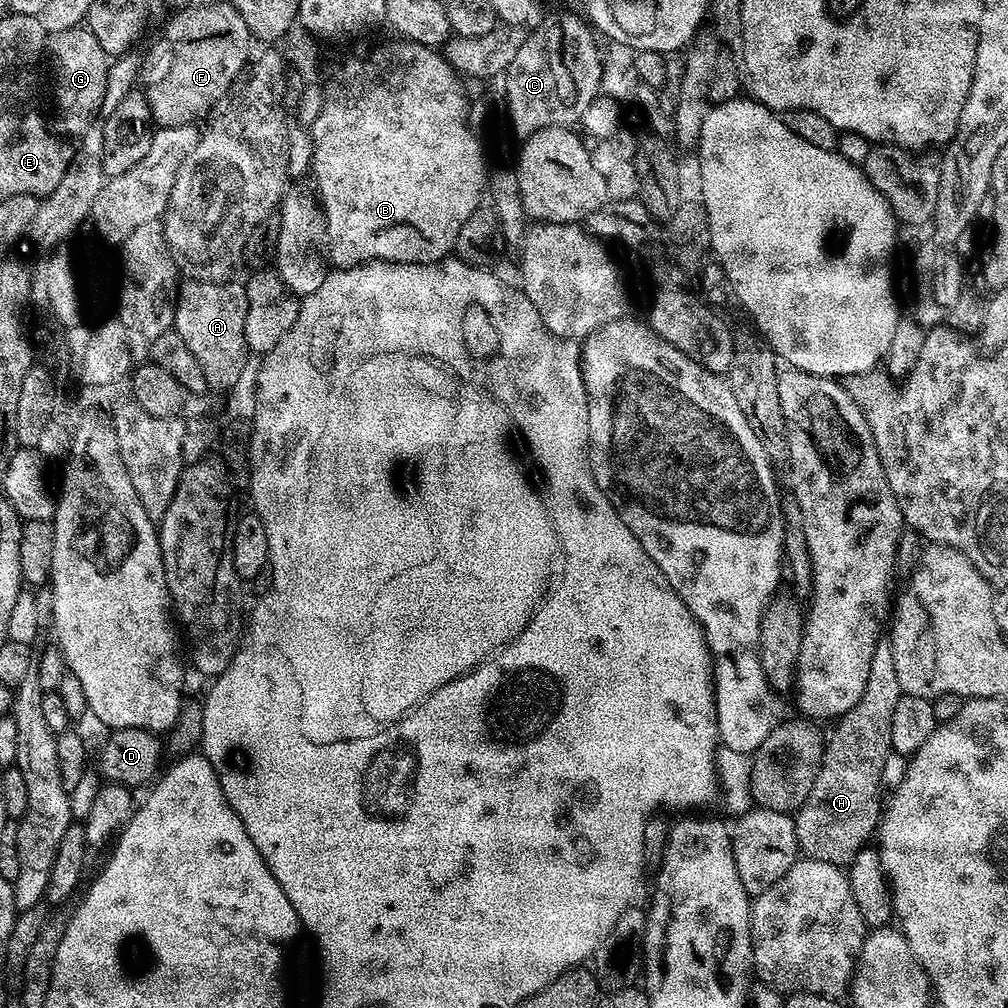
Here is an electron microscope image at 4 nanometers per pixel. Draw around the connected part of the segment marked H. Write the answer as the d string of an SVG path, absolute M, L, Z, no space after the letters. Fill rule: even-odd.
M891 639L876 642L874 658L870 658L870 678L862 698L844 716L839 717L836 729L824 746L824 762L814 778L814 786L806 802L795 813L796 837L800 852L809 860L847 866L860 849L873 839L882 819L880 779L884 763L893 751L891 719L894 706L901 696L898 670L894 670L894 650Z

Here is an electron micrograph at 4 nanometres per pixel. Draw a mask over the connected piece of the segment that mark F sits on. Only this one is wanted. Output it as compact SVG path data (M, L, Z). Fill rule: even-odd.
M217 2L214 6L197 8L189 6L179 9L173 16L176 17L165 26L160 41L149 50L148 56L146 52L142 60L142 91L148 99L153 121L162 128L196 124L199 116L206 115L227 94L228 87L239 78L244 63L246 68L253 55L252 44L254 45L251 30L246 22L242 22L242 14L238 14L238 10L230 2Z

